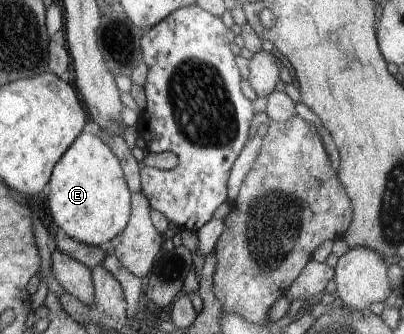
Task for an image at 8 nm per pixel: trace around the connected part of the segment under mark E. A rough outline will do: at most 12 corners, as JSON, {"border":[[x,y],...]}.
{"border":[[91,128],[53,166],[46,199],[67,237],[108,247],[131,193]]}

